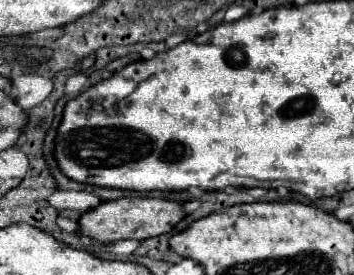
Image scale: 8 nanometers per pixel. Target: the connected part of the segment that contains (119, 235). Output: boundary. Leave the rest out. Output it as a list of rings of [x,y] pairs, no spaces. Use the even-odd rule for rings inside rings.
[[[123,197],[123,199],[115,199],[115,201],[105,201],[99,207],[87,211],[81,219],[81,233],[89,235],[95,241],[101,243],[113,243],[113,241],[121,241],[121,239],[149,239],[149,237],[157,237],[163,233],[171,233],[173,227],[183,221],[187,217],[187,213],[183,211],[183,203],[181,201],[171,201],[171,199],[155,199],[155,197]]]

